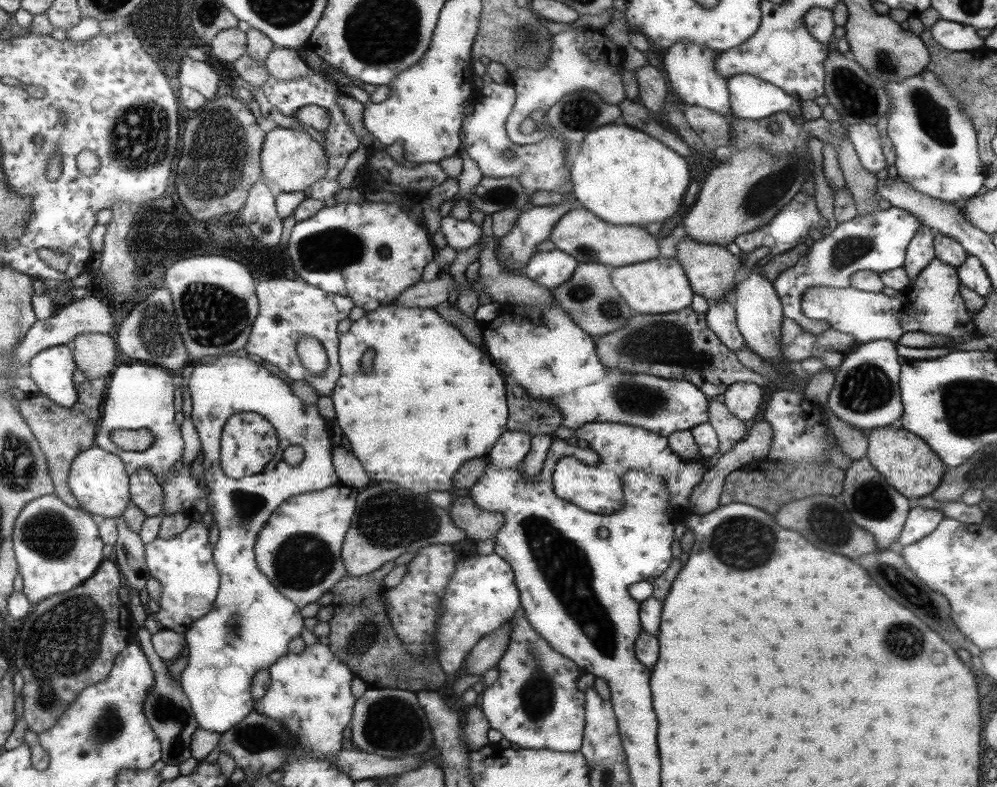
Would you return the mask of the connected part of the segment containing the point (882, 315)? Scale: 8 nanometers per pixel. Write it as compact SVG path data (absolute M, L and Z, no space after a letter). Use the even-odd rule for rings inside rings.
M934 258L930 264L920 272L916 281L896 295L888 296L882 292L864 292L857 288L813 288L804 296L804 312L808 312L810 320L828 320L830 328L833 330L851 335L858 344L872 343L875 341L886 340L890 343L900 341L903 335L912 332L922 332L940 337L949 337L950 339L962 338L968 336L966 343L980 338L975 320L972 319L972 313L967 312L967 305L964 304L962 292L960 292L961 280L955 267Z

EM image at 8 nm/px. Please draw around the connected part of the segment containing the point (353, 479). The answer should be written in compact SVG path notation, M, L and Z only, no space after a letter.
M339 444L332 450L335 473L339 477L339 484L352 488L366 488L370 485L370 476L366 475L362 464L353 452Z

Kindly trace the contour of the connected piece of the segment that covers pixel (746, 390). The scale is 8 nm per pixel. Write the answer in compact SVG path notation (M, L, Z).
M736 382L724 394L724 405L731 414L744 421L758 416L762 402L764 402L764 390L750 382Z

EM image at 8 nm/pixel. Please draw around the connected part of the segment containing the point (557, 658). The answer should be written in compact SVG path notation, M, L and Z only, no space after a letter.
M521 612L512 618L510 642L500 662L497 664L499 676L490 687L479 696L478 705L489 725L502 732L503 737L524 749L550 749L556 752L576 752L583 746L586 735L587 696L578 689L578 679L584 671L572 659L564 656L532 627L531 621Z

